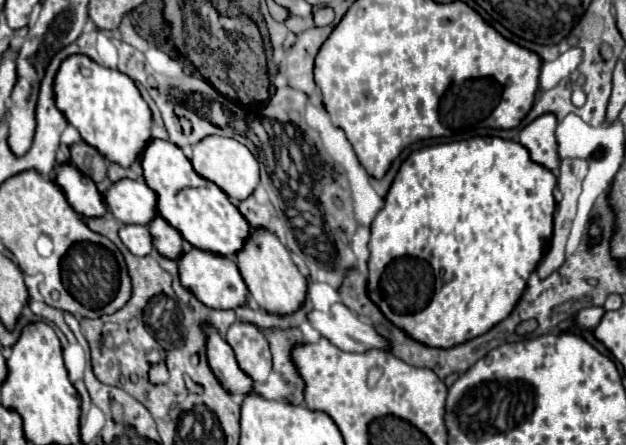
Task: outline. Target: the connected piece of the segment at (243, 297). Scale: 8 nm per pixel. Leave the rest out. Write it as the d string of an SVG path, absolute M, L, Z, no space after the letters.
M192 248L190 252L184 252L178 258L178 266L180 266L182 286L186 290L190 290L208 308L234 310L238 306L248 306L248 288L246 288L240 272L238 272L238 266L234 264L234 260Z

